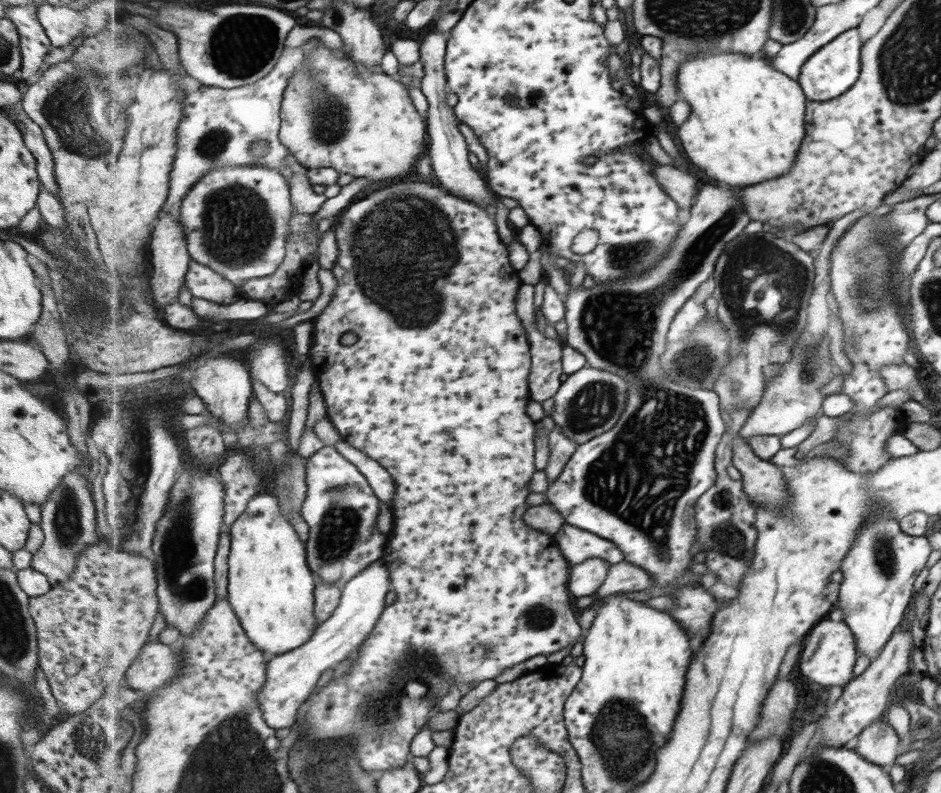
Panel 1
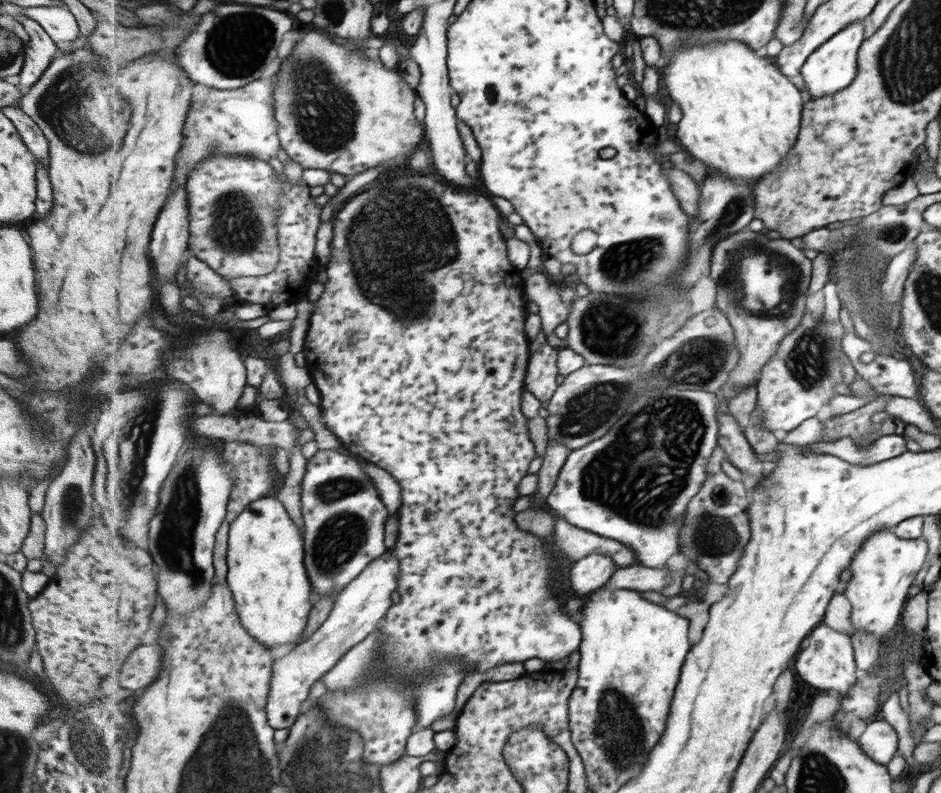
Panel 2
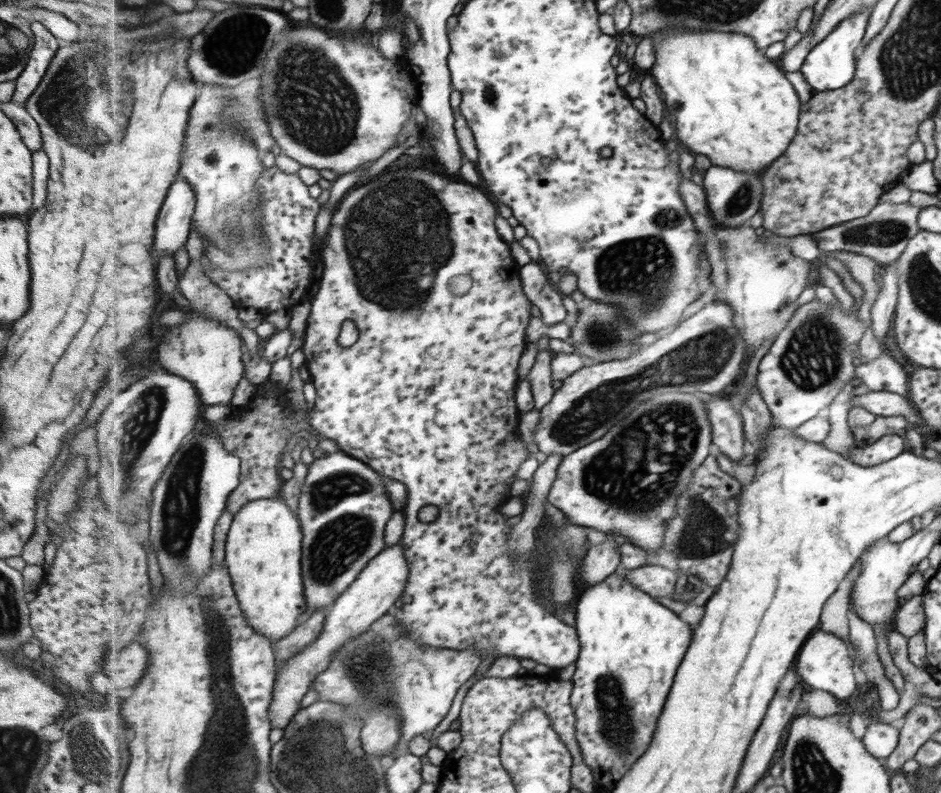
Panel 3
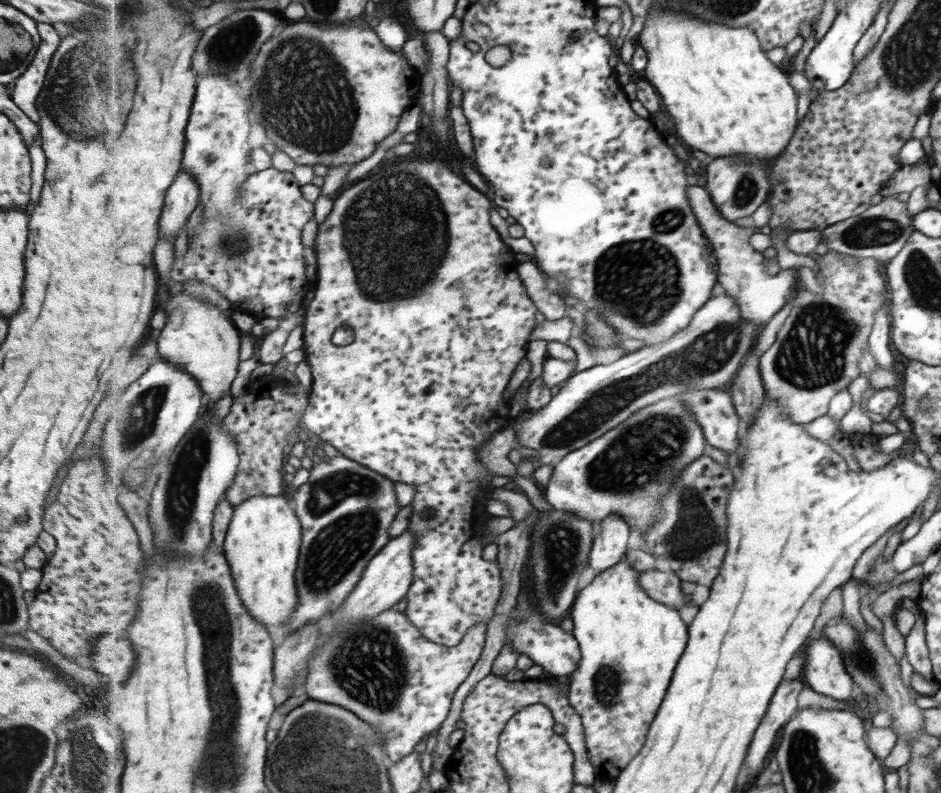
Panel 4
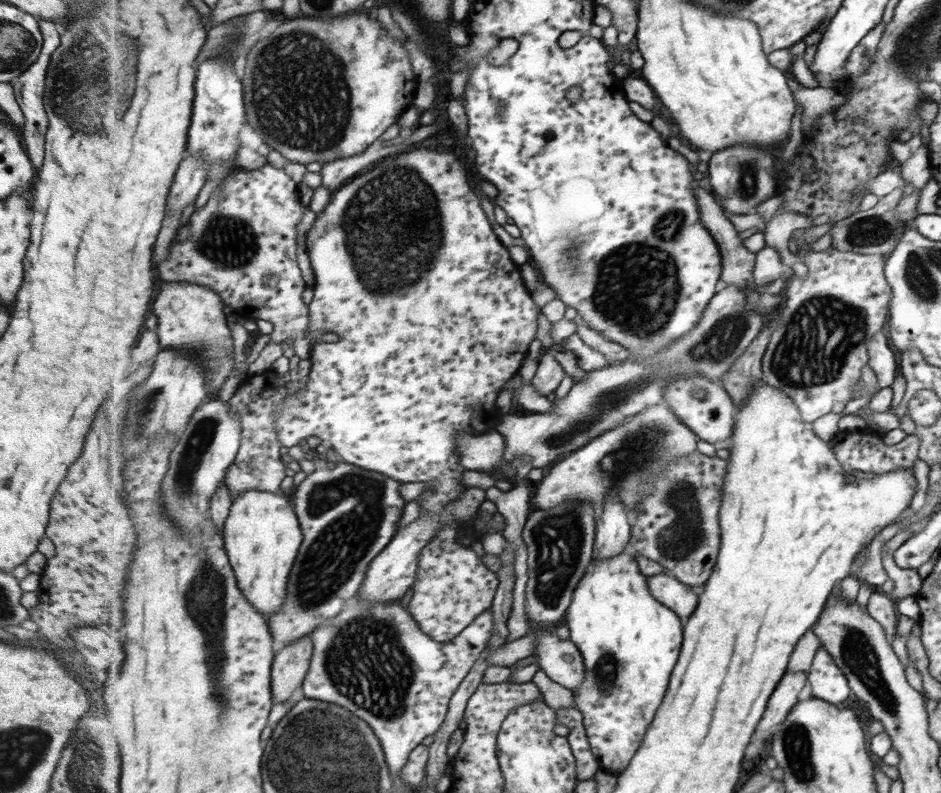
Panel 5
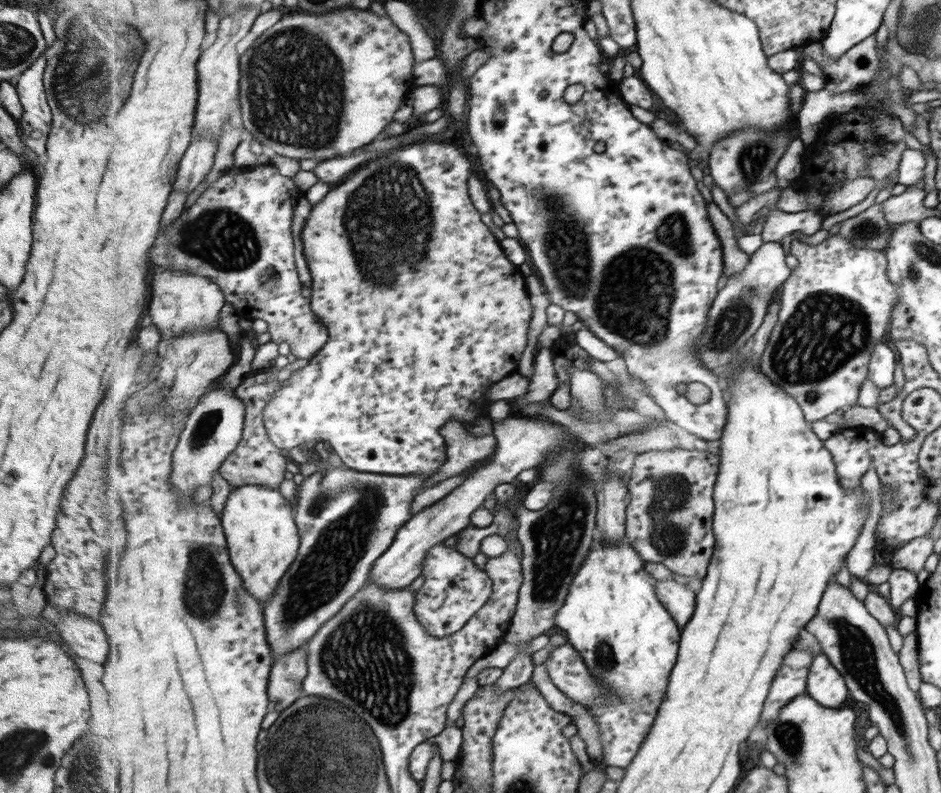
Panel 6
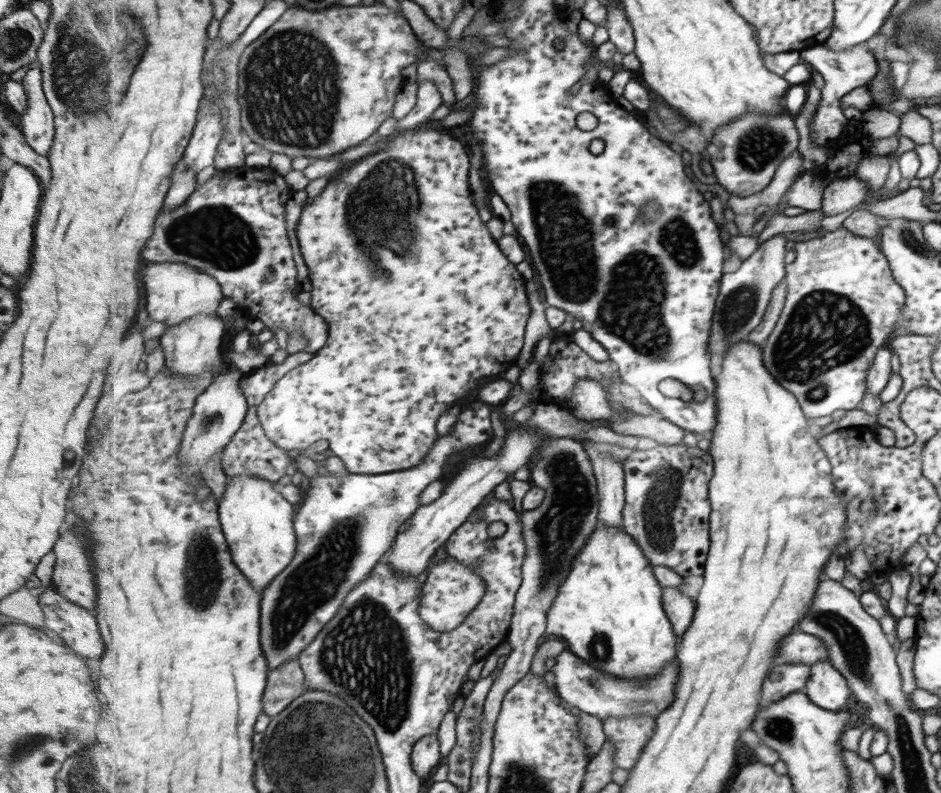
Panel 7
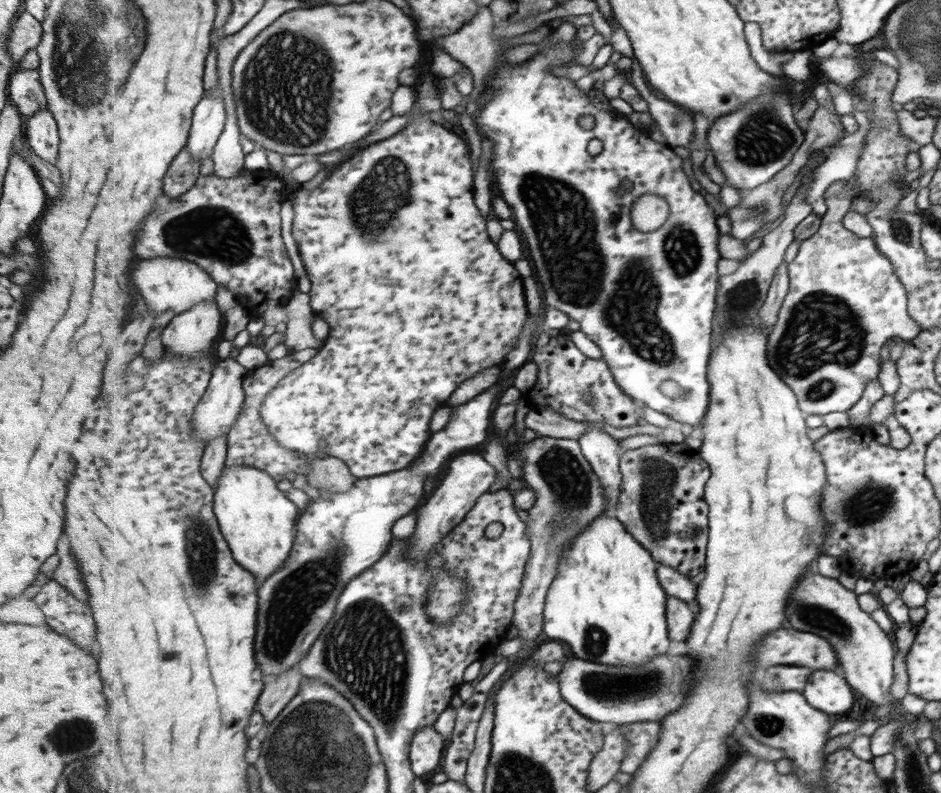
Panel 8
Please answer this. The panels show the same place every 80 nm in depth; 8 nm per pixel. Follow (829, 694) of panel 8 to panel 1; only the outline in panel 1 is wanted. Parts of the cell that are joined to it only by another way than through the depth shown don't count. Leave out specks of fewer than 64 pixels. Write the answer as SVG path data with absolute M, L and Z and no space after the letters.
M827 618L818 622L802 640L802 649L795 663L798 672L807 676L811 682L821 684L823 688L846 685L854 678L851 668L855 662L855 650L851 631L843 622L829 621Z

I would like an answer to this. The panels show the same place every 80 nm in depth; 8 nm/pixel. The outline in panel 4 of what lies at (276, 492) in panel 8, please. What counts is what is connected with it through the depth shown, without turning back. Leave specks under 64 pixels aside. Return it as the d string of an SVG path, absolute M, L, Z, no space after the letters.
M259 495L234 507L224 552L232 566L241 600L263 626L285 627L299 604L295 574L299 568L304 528L296 509L283 496Z

